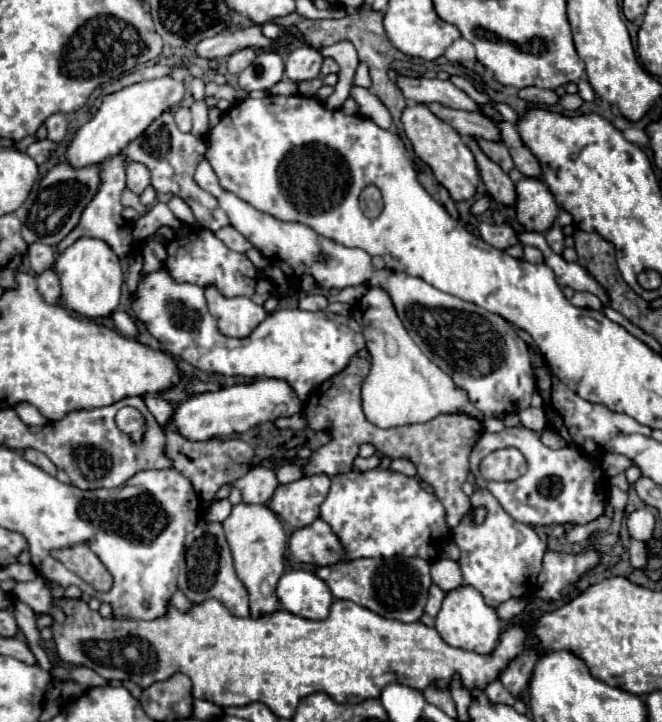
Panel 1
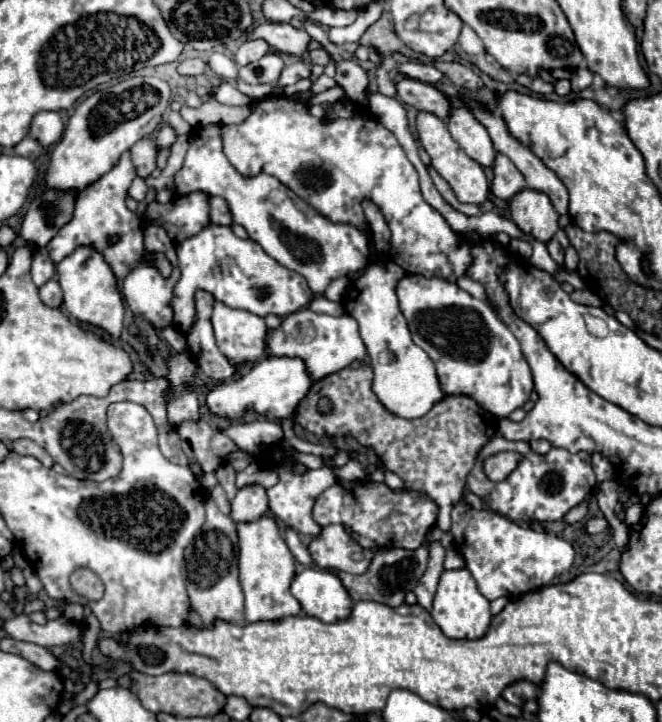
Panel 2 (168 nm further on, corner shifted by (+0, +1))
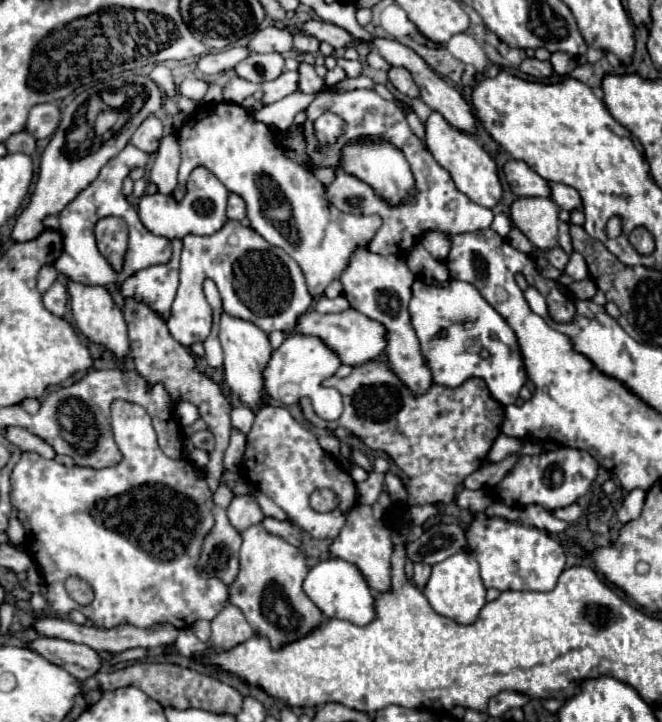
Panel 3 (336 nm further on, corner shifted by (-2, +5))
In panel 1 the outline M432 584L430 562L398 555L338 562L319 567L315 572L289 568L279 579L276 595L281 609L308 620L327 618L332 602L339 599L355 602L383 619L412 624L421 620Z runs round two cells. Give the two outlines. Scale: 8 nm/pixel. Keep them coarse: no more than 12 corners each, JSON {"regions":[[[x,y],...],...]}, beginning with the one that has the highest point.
{"regions":[[[399,555],[315,573],[334,599],[383,619],[421,620],[430,562]],[[286,569],[276,586],[281,609],[327,618],[334,601],[314,571]]]}

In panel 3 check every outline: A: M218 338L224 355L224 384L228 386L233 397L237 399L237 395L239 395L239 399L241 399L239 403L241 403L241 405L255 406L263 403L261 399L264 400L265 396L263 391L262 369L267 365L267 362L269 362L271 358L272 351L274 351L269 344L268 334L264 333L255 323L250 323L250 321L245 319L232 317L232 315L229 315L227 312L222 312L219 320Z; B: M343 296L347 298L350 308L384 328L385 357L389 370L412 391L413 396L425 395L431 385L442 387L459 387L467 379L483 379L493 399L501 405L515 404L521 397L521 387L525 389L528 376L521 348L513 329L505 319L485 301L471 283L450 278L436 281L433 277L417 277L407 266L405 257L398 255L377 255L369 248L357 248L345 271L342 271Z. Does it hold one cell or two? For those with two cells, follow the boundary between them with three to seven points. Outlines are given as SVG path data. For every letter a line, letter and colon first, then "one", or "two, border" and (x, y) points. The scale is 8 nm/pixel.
A: one
B: two, border (417, 277), (411, 285), (407, 311), (434, 383)

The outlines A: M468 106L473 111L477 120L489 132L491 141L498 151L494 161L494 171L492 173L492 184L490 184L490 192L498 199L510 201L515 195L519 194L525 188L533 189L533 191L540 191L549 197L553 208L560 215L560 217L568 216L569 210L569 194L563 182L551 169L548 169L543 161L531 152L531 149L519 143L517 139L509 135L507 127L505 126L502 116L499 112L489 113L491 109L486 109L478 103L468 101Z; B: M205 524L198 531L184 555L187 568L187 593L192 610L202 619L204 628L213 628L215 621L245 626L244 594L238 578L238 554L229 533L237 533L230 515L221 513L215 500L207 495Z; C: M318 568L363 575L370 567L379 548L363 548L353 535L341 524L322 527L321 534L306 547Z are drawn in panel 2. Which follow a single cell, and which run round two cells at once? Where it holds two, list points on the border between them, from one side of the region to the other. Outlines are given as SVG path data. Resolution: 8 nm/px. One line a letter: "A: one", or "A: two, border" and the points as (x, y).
A: two, border (498, 152), (502, 152), (514, 164), (524, 177), (527, 187)
B: one
C: one

